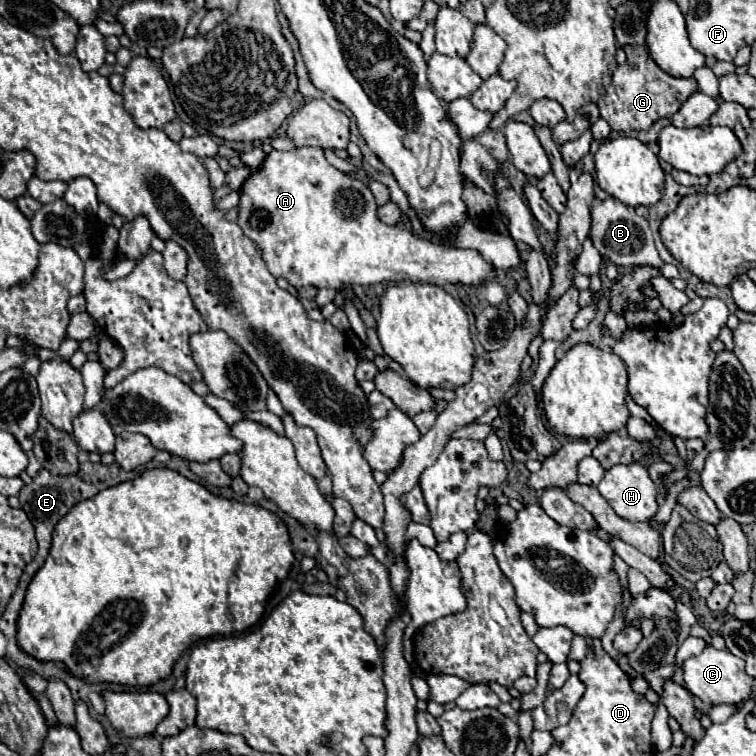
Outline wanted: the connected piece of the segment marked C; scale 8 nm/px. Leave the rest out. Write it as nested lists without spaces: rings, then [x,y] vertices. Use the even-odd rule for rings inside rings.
[[[705,646],[699,656],[691,656],[683,662],[683,678],[685,688],[699,696],[705,704],[741,704],[751,696],[751,676],[745,672],[745,662],[727,650],[717,650],[713,646]]]

